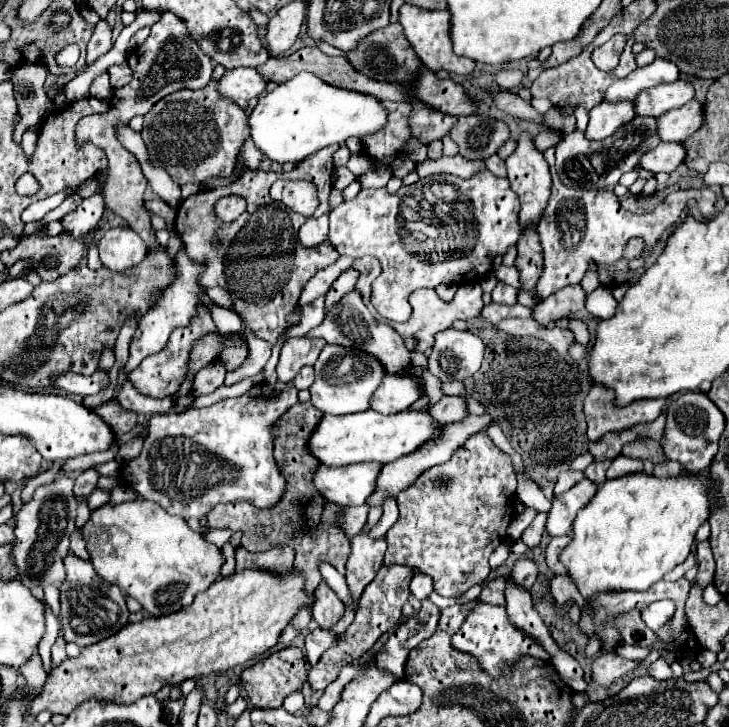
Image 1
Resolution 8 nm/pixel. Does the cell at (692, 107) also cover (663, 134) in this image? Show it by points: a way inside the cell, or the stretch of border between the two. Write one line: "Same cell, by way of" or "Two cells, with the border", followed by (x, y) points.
Same cell, by way of (672, 127)

